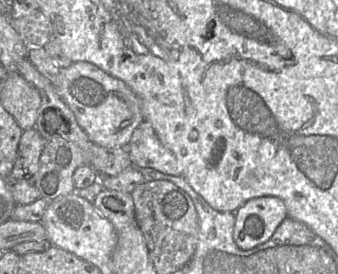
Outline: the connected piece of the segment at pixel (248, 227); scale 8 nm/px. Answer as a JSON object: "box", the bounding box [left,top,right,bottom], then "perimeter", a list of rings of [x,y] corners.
{"box":[235,197,287,250],"perimeter":[[[278,197],[250,199],[235,212],[236,245],[242,250],[251,250],[267,242],[287,216],[285,203]]]}

